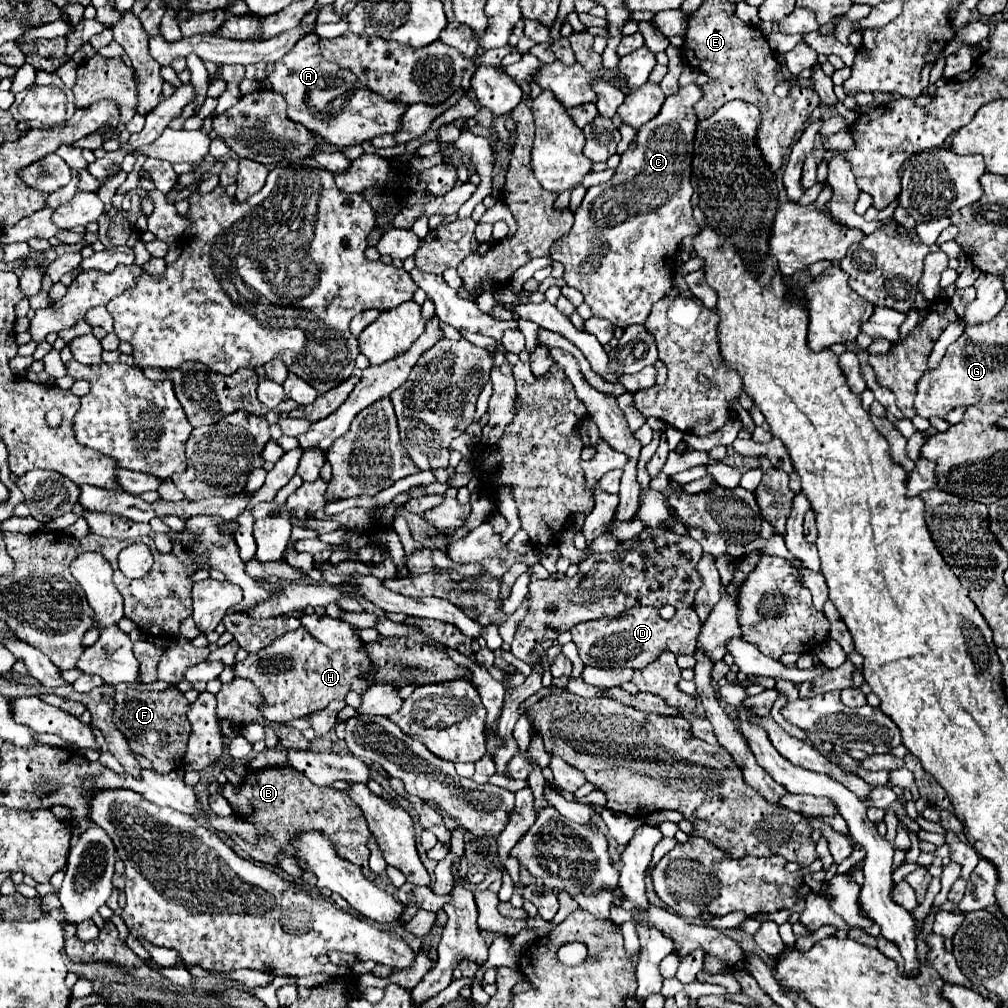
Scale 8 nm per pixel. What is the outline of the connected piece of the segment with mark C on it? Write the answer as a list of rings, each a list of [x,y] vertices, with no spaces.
[[[692,83],[680,87],[678,93],[666,97],[660,113],[648,121],[636,133],[634,141],[622,153],[622,161],[616,173],[604,185],[590,187],[582,205],[576,209],[576,221],[568,235],[554,241],[550,247],[550,257],[564,265],[566,285],[578,289],[584,295],[584,303],[590,305],[594,317],[610,319],[614,327],[642,325],[654,305],[672,287],[674,277],[674,257],[678,253],[680,241],[686,235],[696,235],[698,225],[692,215],[692,185],[690,185],[690,165],[692,165],[692,137],[696,129],[694,103],[702,97],[700,85]]]

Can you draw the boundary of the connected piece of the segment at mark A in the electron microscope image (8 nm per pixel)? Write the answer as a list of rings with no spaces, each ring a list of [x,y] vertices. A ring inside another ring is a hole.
[[[314,33],[300,39],[294,49],[276,63],[268,80],[274,91],[286,99],[288,117],[292,121],[320,133],[328,143],[338,147],[352,143],[360,145],[376,135],[394,133],[396,125],[400,125],[400,113],[406,109],[406,105],[386,101],[370,89],[364,89],[356,81],[354,73],[324,61],[318,51],[318,35]]]

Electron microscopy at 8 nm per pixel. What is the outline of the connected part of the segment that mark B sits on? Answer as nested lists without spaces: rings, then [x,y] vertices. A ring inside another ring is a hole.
[[[268,767],[268,769],[258,769],[258,771],[254,771],[254,775],[246,777],[246,781],[238,793],[233,784],[226,782],[223,785],[222,795],[232,803],[232,807],[236,809],[236,813],[242,819],[252,821],[260,829],[258,845],[254,845],[254,847],[236,835],[230,835],[238,843],[238,847],[242,851],[246,851],[254,861],[276,865],[278,849],[286,849],[288,853],[292,853],[290,839],[296,831],[320,829],[334,841],[340,857],[358,865],[362,869],[364,877],[368,877],[370,881],[376,879],[376,875],[368,867],[368,857],[370,857],[368,839],[372,833],[366,827],[362,811],[356,809],[356,805],[352,805],[352,801],[348,801],[348,797],[344,797],[344,791],[322,789],[322,787],[314,785],[304,773],[300,773],[292,767]],[[264,829],[266,829],[268,839],[262,837]]]

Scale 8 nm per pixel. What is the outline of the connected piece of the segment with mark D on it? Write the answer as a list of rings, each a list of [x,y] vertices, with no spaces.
[[[632,607],[628,611],[624,611],[618,617],[604,617],[604,619],[594,619],[594,621],[586,621],[586,623],[578,623],[570,629],[572,633],[572,641],[578,647],[580,659],[584,661],[584,665],[592,665],[592,667],[632,667],[632,669],[644,669],[646,665],[650,665],[652,661],[658,659],[658,655],[662,651],[672,651],[674,655],[692,655],[696,649],[696,639],[700,635],[700,619],[696,617],[696,611],[692,607],[688,609],[678,609],[678,613],[670,619],[664,621],[658,613],[658,609],[654,607]]]

